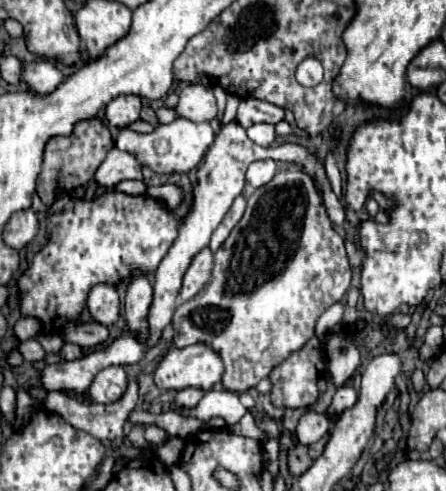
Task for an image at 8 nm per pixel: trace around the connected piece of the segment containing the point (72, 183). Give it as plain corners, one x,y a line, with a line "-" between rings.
98,117
92,119
82,119
74,125
72,135
68,137
52,137
48,139
46,147
44,147
44,157
42,157
42,171
38,175
38,183
36,183
36,193
38,197
50,205
54,201
54,193
56,189
62,185
62,189
66,191
74,191
76,187
88,183
96,169
100,167
100,163
104,161
104,155
114,147
114,141
110,137
108,125
104,121
100,121

